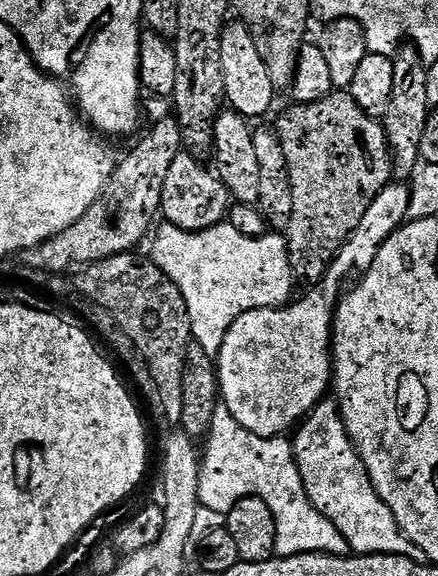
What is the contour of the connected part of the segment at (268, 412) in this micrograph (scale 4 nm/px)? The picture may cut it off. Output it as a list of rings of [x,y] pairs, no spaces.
[[[389,183],[381,191],[378,199],[370,203],[370,211],[362,215],[362,223],[354,227],[352,236],[340,248],[328,274],[315,287],[309,288],[312,290],[301,301],[293,300],[274,309],[246,311],[226,333],[218,358],[219,396],[234,419],[248,431],[254,431],[254,435],[279,438],[287,434],[284,432],[288,428],[299,426],[325,400],[327,393],[324,392],[327,389],[329,392],[334,381],[332,323],[345,288],[344,280],[355,269],[368,269],[382,243],[408,220],[408,188],[404,183]]]

